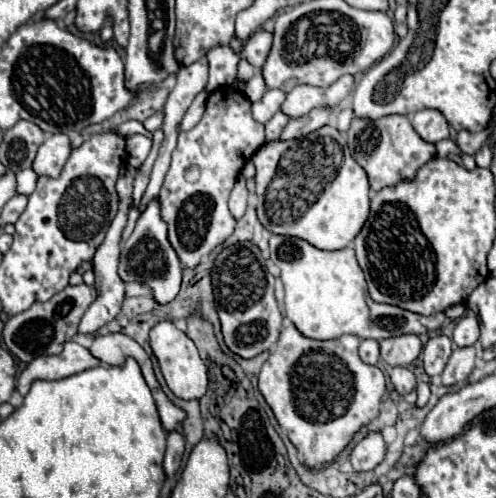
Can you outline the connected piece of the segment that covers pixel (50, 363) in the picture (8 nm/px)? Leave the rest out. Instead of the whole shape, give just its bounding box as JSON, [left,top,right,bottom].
[16,340,102,396]

